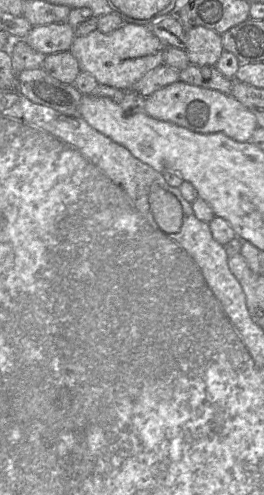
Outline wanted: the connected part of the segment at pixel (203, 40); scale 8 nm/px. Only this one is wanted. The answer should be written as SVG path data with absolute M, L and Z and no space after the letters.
M203 27L186 29L184 49L190 64L214 67L224 50L221 35Z

